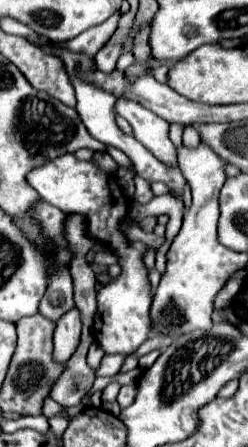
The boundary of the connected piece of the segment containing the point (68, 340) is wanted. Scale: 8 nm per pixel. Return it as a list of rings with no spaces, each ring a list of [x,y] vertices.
[[[72,307],[64,317],[58,319],[56,331],[54,331],[54,357],[56,361],[68,361],[72,353],[78,347],[80,341],[80,311],[78,307]]]

